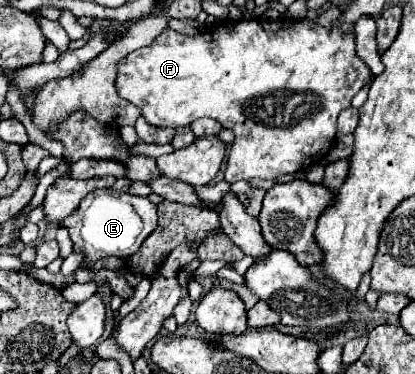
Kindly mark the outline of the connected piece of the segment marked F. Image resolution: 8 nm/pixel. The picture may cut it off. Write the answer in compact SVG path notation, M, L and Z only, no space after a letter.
M227 20L195 36L165 28L149 46L131 52L117 64L115 86L121 98L141 108L141 116L151 126L181 128L199 116L207 116L229 128L235 134L235 142L229 152L225 180L233 184L237 180L273 180L283 174L295 174L325 158L335 140L339 112L351 106L353 96L369 78L367 64L355 54L355 36L345 36L339 30L339 22L333 24L333 30L327 30L319 22L315 28L305 20Z

